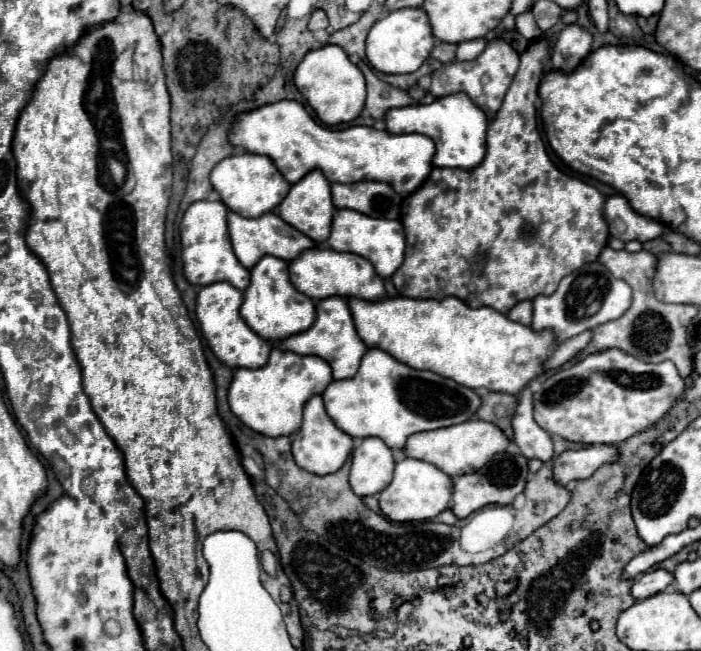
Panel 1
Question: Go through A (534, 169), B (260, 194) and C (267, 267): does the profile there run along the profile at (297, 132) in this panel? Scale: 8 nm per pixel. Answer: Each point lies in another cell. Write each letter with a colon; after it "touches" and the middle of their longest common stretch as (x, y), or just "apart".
A: touches (421, 184)
B: touches (273, 162)
C: apart

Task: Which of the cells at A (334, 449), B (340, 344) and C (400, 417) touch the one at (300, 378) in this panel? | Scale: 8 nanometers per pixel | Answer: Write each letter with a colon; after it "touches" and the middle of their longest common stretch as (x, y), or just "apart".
A: touches (302, 413)
B: touches (308, 355)
C: touches (327, 387)

